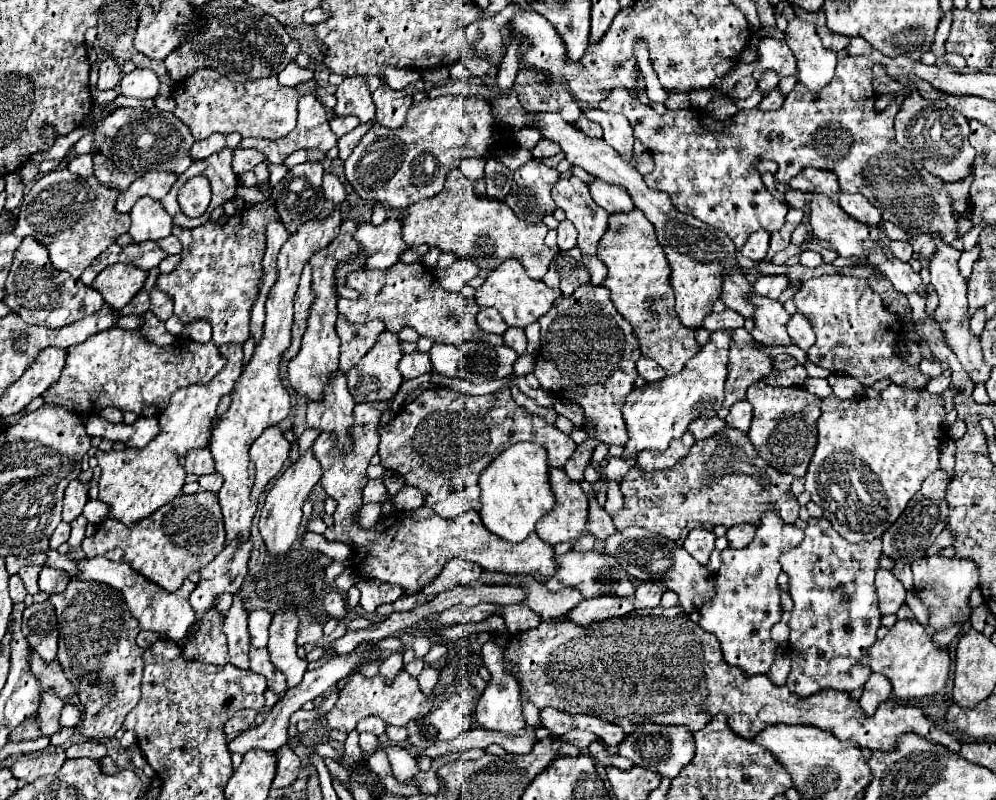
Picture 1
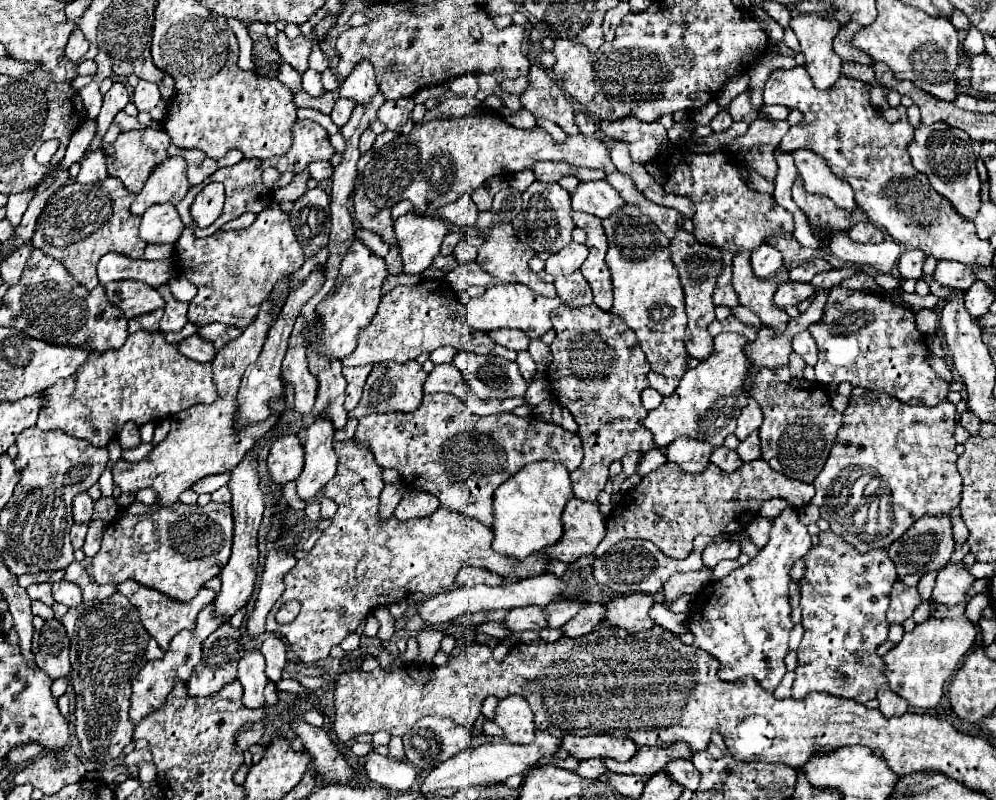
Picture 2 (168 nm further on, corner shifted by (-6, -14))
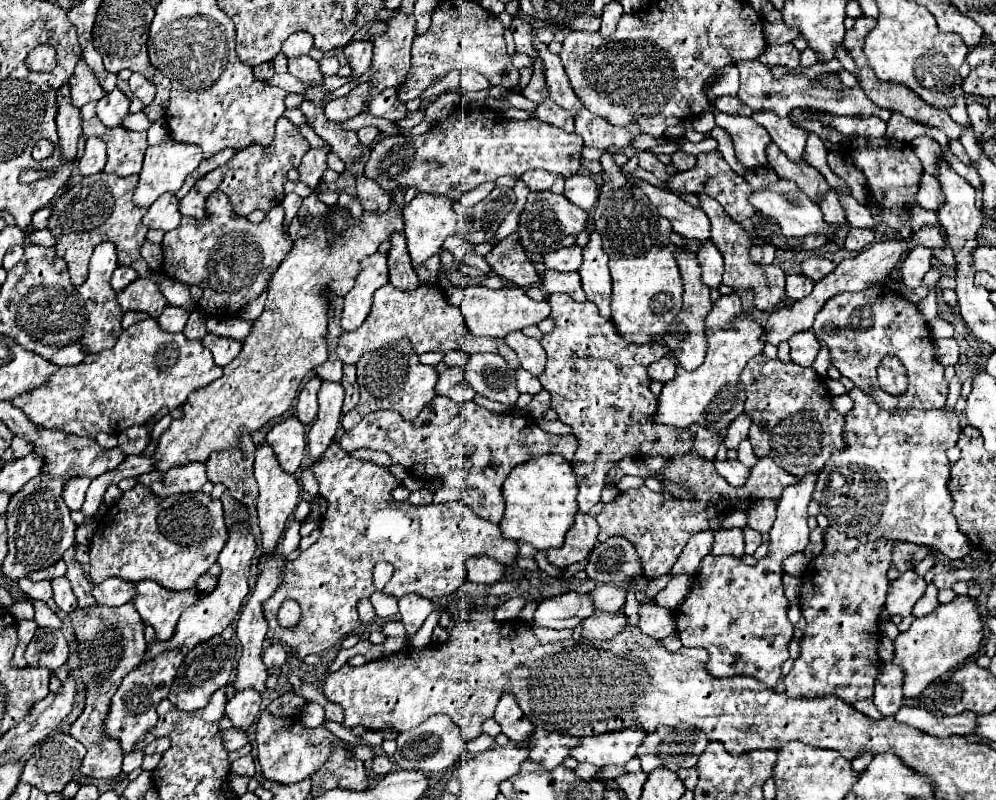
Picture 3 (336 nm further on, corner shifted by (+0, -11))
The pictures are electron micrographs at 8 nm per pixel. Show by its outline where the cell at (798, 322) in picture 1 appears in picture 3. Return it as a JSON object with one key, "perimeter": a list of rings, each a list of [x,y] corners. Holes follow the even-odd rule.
{"perimeter":[[[799,331],[787,343],[791,347],[791,359],[803,367],[811,367],[821,349],[813,331]]]}

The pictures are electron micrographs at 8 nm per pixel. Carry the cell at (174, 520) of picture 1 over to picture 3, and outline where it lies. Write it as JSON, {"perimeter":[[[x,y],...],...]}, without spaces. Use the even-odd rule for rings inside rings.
{"perimeter":[[[137,483],[101,517],[89,545],[89,575],[93,583],[121,577],[131,583],[153,579],[169,591],[193,589],[199,577],[203,577],[217,561],[227,541],[223,519],[221,501],[211,499],[203,491],[159,499],[149,487]]]}

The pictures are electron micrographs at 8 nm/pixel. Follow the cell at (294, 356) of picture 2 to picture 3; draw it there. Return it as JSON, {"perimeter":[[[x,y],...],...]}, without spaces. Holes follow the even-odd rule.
{"perimeter":[[[313,375],[301,389],[299,397],[297,397],[297,417],[301,423],[309,423],[311,419],[315,419],[317,415],[317,393],[321,387],[321,379],[317,375]]]}

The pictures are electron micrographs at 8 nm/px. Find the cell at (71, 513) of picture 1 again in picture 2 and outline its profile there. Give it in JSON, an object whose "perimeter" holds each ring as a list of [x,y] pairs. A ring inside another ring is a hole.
{"perimeter":[[[81,492],[73,498],[73,518],[75,522],[89,522],[93,512],[93,500],[87,492]]]}

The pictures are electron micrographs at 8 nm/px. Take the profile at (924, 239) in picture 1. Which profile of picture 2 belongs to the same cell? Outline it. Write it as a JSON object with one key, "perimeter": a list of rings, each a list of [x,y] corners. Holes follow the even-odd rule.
{"perimeter":[[[939,262],[937,270],[935,270],[935,280],[943,286],[953,286],[953,288],[961,288],[961,290],[969,290],[977,278],[975,272],[959,262]]]}

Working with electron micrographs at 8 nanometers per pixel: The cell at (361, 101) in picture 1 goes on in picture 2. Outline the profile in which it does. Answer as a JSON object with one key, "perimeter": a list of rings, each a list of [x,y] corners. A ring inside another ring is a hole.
{"perimeter":[[[361,60],[361,64],[357,64],[353,72],[343,80],[339,88],[339,96],[365,104],[377,94],[377,90],[379,88],[377,88],[373,64],[369,64],[369,60]]]}

